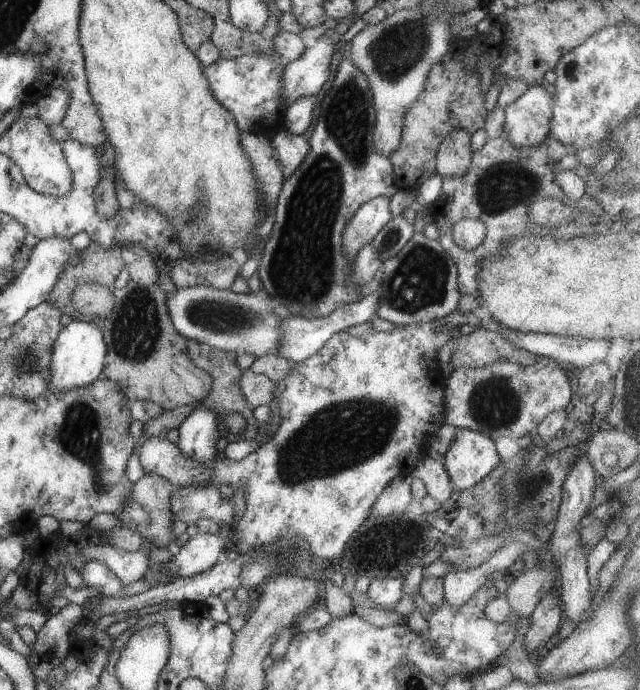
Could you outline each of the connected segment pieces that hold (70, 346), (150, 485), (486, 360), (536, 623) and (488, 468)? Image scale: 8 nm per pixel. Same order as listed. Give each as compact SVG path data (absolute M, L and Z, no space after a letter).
M85 317L73 319L54 340L47 392L66 392L72 388L84 388L93 384L102 375L107 352L104 334L96 320Z
M145 473L138 482L132 484L132 490L124 502L124 510L120 514L114 514L114 516L118 516L122 520L123 527L138 532L143 540L150 540L156 549L160 549L160 552L169 551L170 546L179 539L172 532L174 514L170 510L170 496L176 490L178 488L175 488L166 478Z
M478 327L471 334L457 337L450 344L452 357L450 364L456 367L476 369L490 366L502 360L516 364L534 364L540 356L522 350L508 342L499 332L491 332Z
M551 590L538 602L532 612L530 626L524 638L524 648L528 654L541 650L556 632L563 616L562 601L555 590Z
M456 429L455 434L442 462L450 480L464 490L484 480L501 461L495 442L486 434L469 429Z

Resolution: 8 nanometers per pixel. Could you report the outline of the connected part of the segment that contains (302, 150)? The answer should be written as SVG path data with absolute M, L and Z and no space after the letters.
M285 129L271 138L271 146L274 156L278 158L278 164L282 164L282 170L289 176L302 164L310 151L310 142L303 135L294 136Z

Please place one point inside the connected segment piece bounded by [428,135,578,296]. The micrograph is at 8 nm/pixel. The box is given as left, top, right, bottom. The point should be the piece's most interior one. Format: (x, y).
(502, 182)

